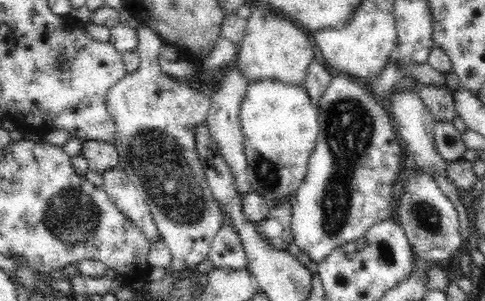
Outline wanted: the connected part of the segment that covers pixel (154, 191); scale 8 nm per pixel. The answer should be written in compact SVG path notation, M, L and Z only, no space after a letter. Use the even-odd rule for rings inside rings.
M138 22L137 51L140 54L140 67L134 73L127 73L124 79L118 81L108 91L108 114L114 119L118 142L119 165L132 183L138 187L144 201L150 207L154 222L158 227L161 238L168 244L171 251L171 262L167 267L168 274L190 269L202 261L209 259L209 251L216 232L224 223L224 214L215 200L212 190L208 187L204 170L196 152L196 137L194 128L207 121L210 99L206 93L192 89L185 81L178 81L162 73L158 57L163 39L154 28Z

